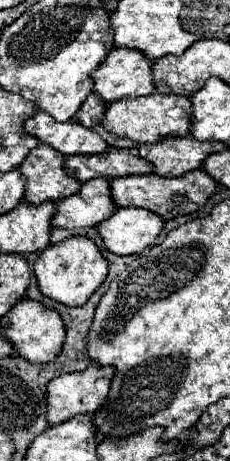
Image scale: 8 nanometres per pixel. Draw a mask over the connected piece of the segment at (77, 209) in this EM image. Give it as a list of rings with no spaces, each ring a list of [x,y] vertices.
[[[96,177],[86,181],[80,193],[56,201],[56,217],[52,217],[52,225],[62,229],[92,227],[114,215],[116,209],[110,193],[110,179]]]

